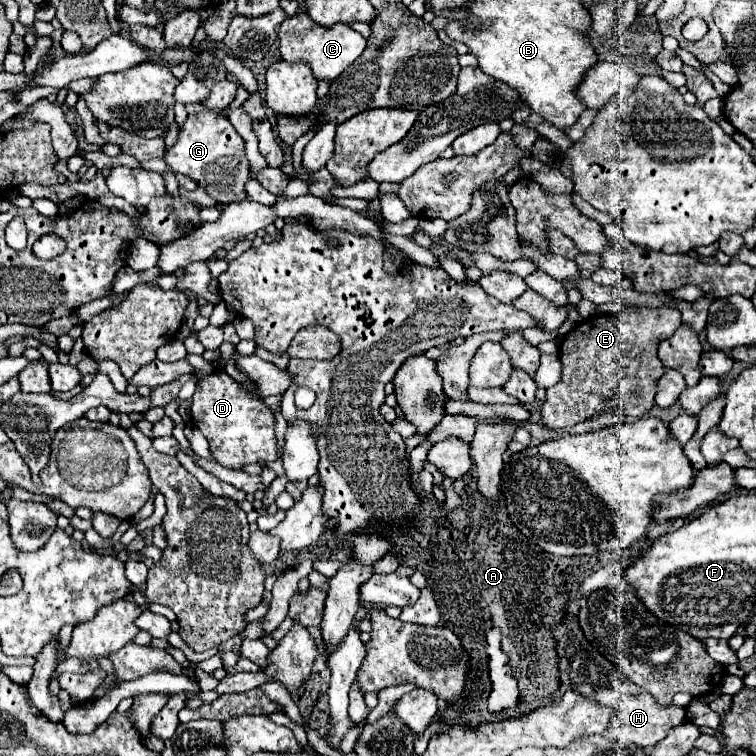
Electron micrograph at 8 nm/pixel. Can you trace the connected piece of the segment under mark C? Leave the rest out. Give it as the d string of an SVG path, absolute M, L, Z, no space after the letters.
M306 12L286 18L280 26L280 58L284 62L304 62L312 68L318 80L334 82L366 48L366 38L362 38L348 24L336 24L336 28L322 28Z

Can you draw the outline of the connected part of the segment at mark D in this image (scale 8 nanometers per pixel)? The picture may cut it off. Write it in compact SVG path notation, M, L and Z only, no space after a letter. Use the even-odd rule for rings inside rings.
M222 368L196 382L190 416L194 426L208 440L216 462L226 468L242 470L246 464L252 462L270 464L280 456L278 438L274 434L274 410L264 404L264 400L256 392L256 386L254 392L246 392L244 386L232 380Z

